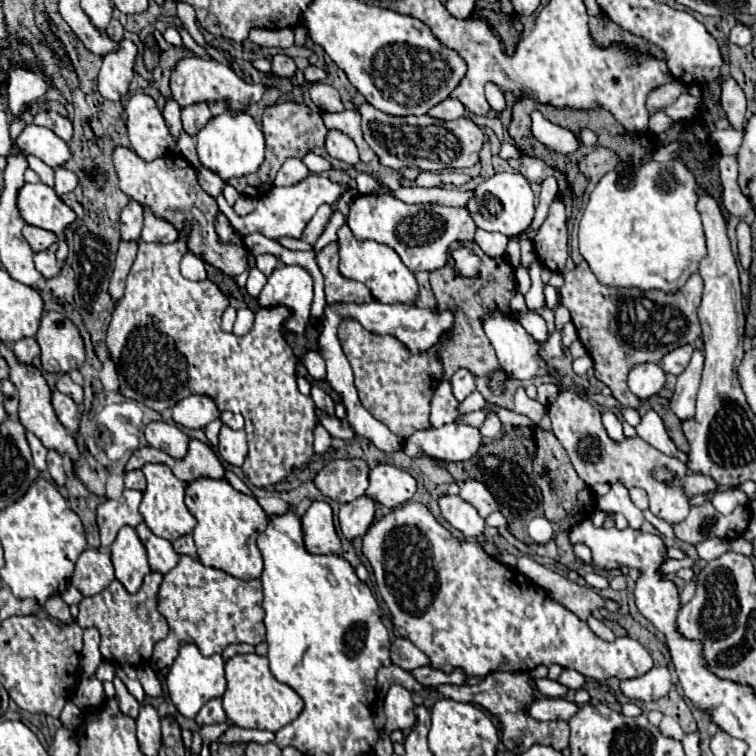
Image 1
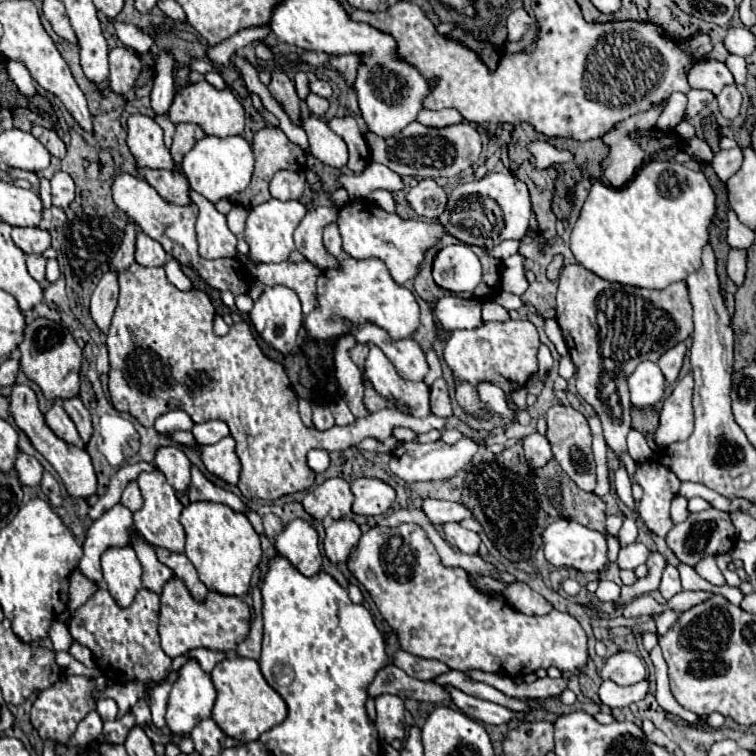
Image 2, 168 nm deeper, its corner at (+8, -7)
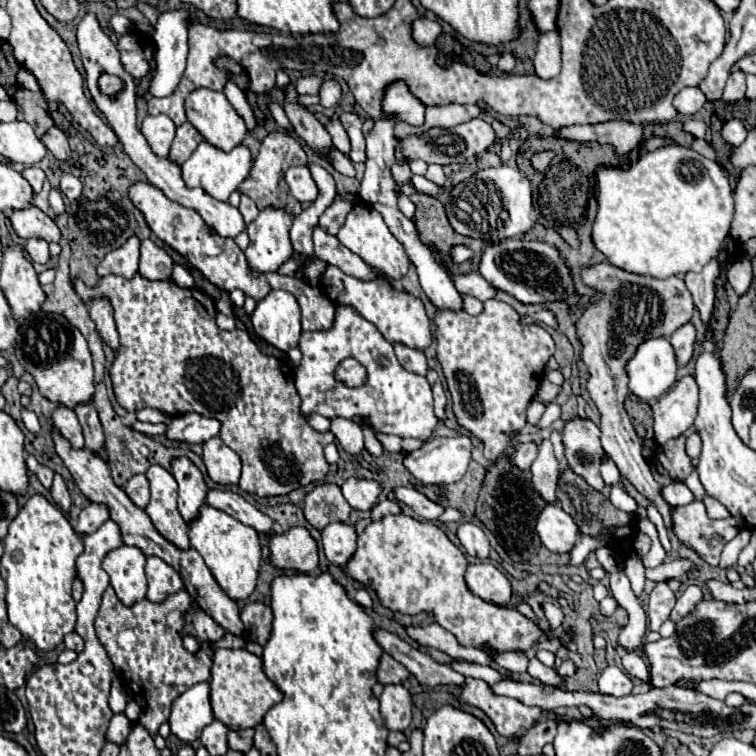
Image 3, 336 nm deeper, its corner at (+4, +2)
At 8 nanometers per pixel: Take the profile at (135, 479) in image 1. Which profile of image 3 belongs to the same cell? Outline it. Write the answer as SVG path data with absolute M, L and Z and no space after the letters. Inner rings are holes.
M135 474L125 486L123 486L125 494L139 506L145 508L149 504L149 482L145 478L145 474Z

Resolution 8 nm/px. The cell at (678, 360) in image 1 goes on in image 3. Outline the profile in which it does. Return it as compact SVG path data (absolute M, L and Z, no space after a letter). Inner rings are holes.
M685 324L681 326L679 330L673 332L673 336L669 338L673 350L675 350L675 356L677 356L677 364L679 366L685 366L691 356L693 356L693 348L695 348L695 328L691 324Z

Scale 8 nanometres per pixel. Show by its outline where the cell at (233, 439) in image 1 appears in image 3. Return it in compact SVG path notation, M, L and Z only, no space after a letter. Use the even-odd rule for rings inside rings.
M213 436L203 444L203 462L207 468L207 474L217 484L237 484L241 474L241 458L237 452L233 452L221 436Z

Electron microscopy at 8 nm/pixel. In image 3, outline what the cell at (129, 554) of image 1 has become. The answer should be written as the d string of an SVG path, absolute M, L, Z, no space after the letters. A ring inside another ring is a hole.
M121 546L109 552L103 558L103 570L111 578L111 586L117 598L131 606L145 598L147 594L147 580L145 580L145 554L135 546Z

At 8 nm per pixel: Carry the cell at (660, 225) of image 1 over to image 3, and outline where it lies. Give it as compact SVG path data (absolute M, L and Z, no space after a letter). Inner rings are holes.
M679 144L647 152L627 168L601 168L597 172L597 186L597 216L591 228L591 240L593 246L621 270L653 278L701 272L701 268L717 256L721 242L729 234L733 190L727 172L715 160L707 160Z

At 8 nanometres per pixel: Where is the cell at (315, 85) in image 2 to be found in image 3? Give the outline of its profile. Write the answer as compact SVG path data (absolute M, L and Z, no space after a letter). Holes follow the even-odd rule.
M331 78L331 80L325 80L323 86L321 86L321 90L319 90L321 106L325 106L325 108L335 106L337 100L339 100L339 96L341 96L341 86L339 86L339 82L333 80L333 78Z

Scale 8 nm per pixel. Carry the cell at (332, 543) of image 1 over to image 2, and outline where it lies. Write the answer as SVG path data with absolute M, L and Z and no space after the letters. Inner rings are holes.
M303 519L291 521L275 539L275 549L305 577L321 571L321 551L317 531Z

